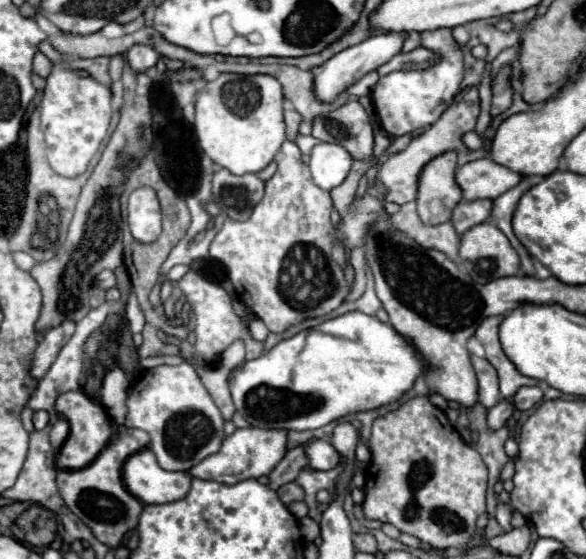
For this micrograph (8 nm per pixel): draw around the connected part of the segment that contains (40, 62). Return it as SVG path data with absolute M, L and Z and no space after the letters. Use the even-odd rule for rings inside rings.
M38 51L38 53L34 55L34 73L38 73L40 77L48 77L50 67L52 67L50 59L48 59L44 53L40 53L40 51Z

